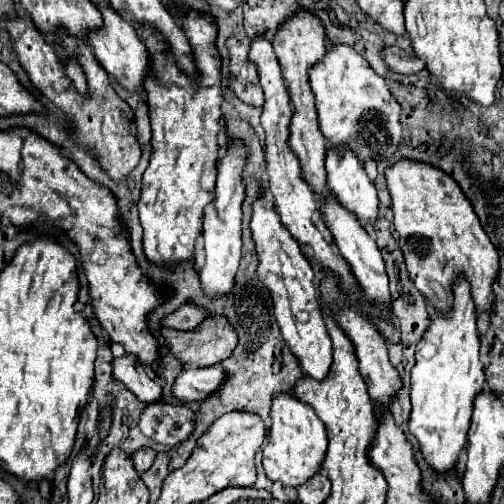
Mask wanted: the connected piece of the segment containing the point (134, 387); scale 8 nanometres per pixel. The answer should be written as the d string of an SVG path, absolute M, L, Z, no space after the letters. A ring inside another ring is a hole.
M131 356L113 360L113 376L141 402L155 402L161 396L161 386L157 386L149 376L149 370Z

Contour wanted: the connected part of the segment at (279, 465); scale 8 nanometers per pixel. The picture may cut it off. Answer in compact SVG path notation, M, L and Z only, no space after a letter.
M293 392L275 394L271 404L271 428L269 444L263 448L263 468L269 480L279 480L283 486L301 486L307 478L319 472L319 466L327 452L327 434L323 422L317 418L309 404L303 404Z

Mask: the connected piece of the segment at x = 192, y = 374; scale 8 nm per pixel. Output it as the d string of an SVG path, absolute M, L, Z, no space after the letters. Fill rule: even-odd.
M207 366L207 368L185 368L179 372L173 384L173 396L179 402L193 402L207 398L213 390L223 382L223 366Z

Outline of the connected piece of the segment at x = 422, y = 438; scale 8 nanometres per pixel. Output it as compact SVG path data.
M459 280L455 284L455 308L447 316L435 316L431 320L431 326L427 328L423 340L417 344L417 364L411 370L411 416L409 416L409 432L417 438L421 454L425 462L437 472L445 474L451 472L459 460L461 450L467 444L467 430L471 422L473 402L475 396L483 392L485 384L485 372L483 364L479 360L479 334L475 328L475 304L469 294L469 284L465 280Z

